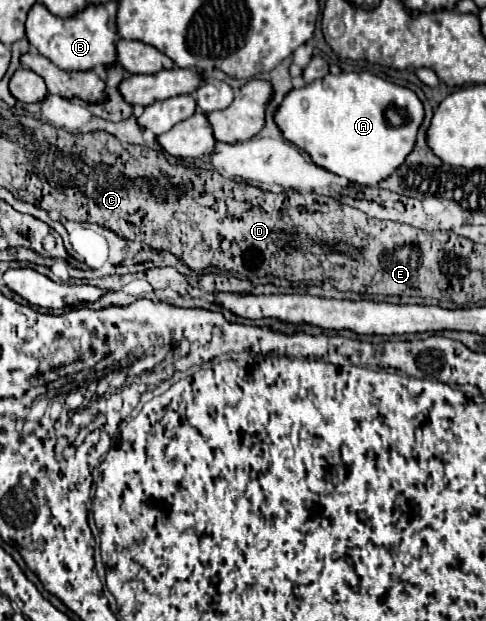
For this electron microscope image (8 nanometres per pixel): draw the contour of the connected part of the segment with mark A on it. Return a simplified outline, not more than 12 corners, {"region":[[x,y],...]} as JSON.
{"region":[[368,71],[292,89],[284,137],[356,185],[412,153],[424,105]]}

